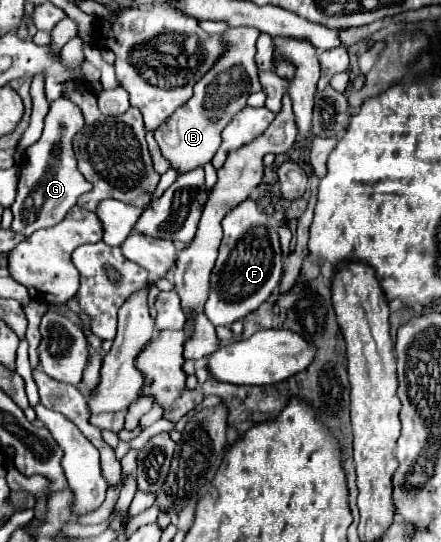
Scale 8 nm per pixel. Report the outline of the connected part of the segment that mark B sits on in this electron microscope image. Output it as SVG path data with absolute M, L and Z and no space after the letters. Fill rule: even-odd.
M230 28L222 34L228 44L224 58L194 86L194 96L180 106L160 128L156 128L154 138L160 146L162 156L170 162L170 166L178 172L178 176L196 170L212 160L220 146L220 132L226 126L226 120L234 118L240 112L240 100L246 100L250 94L260 90L260 82L256 76L256 38L260 30L256 28ZM210 114L218 114L218 120L210 120Z

